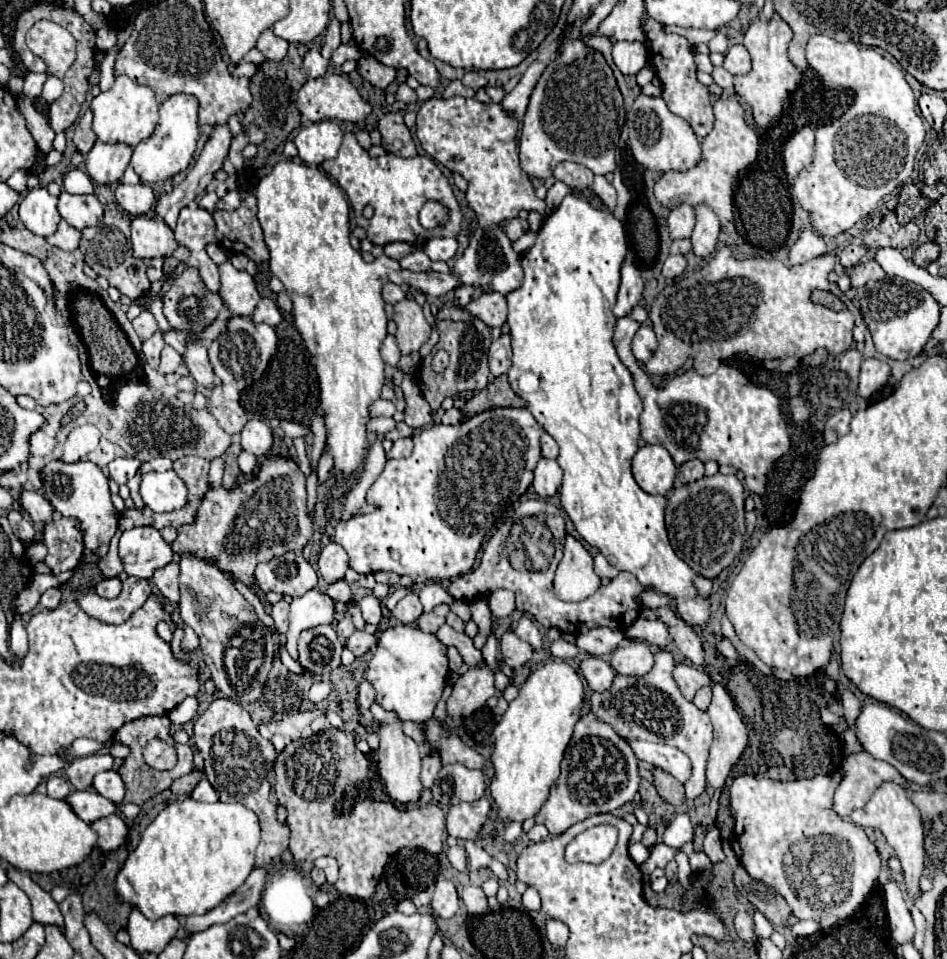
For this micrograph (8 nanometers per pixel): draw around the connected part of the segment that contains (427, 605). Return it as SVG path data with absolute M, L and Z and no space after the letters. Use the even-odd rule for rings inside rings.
M427 584L419 590L419 600L423 604L425 612L431 612L435 606L439 604L453 604L455 600L447 594L447 590L443 590L439 584Z

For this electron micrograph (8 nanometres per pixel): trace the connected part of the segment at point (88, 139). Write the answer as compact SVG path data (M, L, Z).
M87 110L83 114L83 118L79 120L79 130L75 130L75 136L73 136L73 142L83 156L89 154L89 150L93 148L93 144L97 140L97 136L91 130L91 122L93 122L93 114L91 114L91 110Z

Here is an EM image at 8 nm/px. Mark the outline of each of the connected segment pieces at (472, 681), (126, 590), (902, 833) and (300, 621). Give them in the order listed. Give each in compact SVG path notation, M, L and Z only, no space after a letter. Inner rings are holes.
M487 662L481 666L469 668L453 686L453 696L447 702L449 716L469 716L481 706L487 698L495 696L495 674Z
M129 576L123 582L123 590L117 598L101 598L97 592L87 592L77 596L77 604L85 614L91 618L97 618L99 622L109 622L109 624L121 624L135 614L145 600L151 596L151 588L147 580L139 580Z
M883 784L867 802L865 808L855 810L851 814L851 820L861 826L861 828L873 828L873 830L881 830L887 844L895 850L895 854L901 860L901 866L905 870L905 884L907 884L907 892L909 896L919 896L919 878L925 870L925 848L923 848L923 838L925 838L925 828L921 824L921 816L919 810L911 804L909 800L909 792L897 784Z
M309 590L305 596L293 598L291 614L289 614L289 630L287 630L287 652L293 660L297 660L297 640L303 630L311 630L313 626L331 624L333 622L333 600L327 594L317 590Z

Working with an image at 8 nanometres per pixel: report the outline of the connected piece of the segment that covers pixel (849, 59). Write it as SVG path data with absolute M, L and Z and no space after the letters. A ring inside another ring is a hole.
M811 36L807 44L807 62L819 72L823 84L829 92L837 94L843 90L853 90L853 104L835 120L817 130L815 142L815 160L811 168L801 172L801 176L791 185L790 193L799 200L799 204L809 212L809 202L813 202L811 212L813 220L820 222L815 232L822 236L836 236L853 228L877 208L883 196L893 192L899 184L909 182L913 174L913 162L917 148L923 144L925 128L917 114L917 102L911 92L911 86L905 80L905 72L883 58L884 51L876 46L857 46L855 42L835 42L827 36Z

